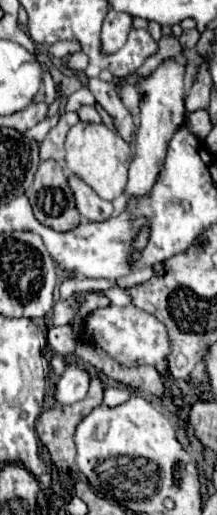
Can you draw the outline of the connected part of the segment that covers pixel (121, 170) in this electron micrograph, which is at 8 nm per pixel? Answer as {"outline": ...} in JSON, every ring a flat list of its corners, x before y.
{"outline":[[77,123,75,127,71,127,65,139,65,153,67,173,79,177,81,181,87,181,87,185,91,185,91,189,95,189,99,197,103,197,105,201,113,201,123,193,133,151,129,143,125,143,103,123]]}

